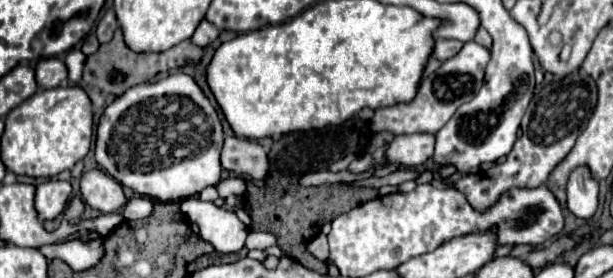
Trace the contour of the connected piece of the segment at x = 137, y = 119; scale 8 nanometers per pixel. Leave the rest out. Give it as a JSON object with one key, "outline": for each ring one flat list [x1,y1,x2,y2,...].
{"outline":[[177,73,157,83,135,85,105,109,97,125,95,159,123,187,129,187,139,195,153,197,161,203,167,203,199,195,205,187,217,185,221,181,223,171,219,163,221,147,223,129,215,107,211,105,211,101,195,83,193,77]]}

